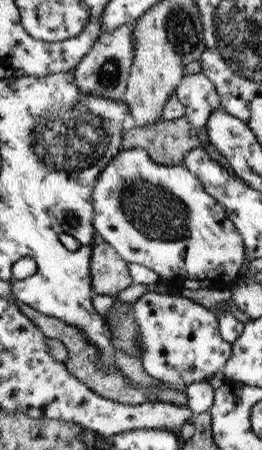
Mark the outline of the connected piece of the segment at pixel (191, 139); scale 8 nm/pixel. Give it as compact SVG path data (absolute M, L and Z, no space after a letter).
M180 117L174 120L159 120L154 121L152 125L144 125L144 127L134 126L122 133L123 149L144 149L149 153L150 159L158 165L179 165L183 164L186 153L192 149L204 148L212 159L226 165L227 159L224 157L208 139L204 142L200 139L198 132L200 129L194 128L185 117Z

